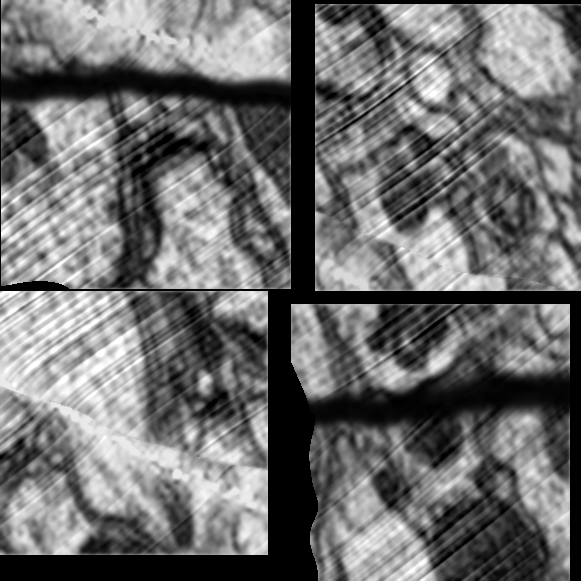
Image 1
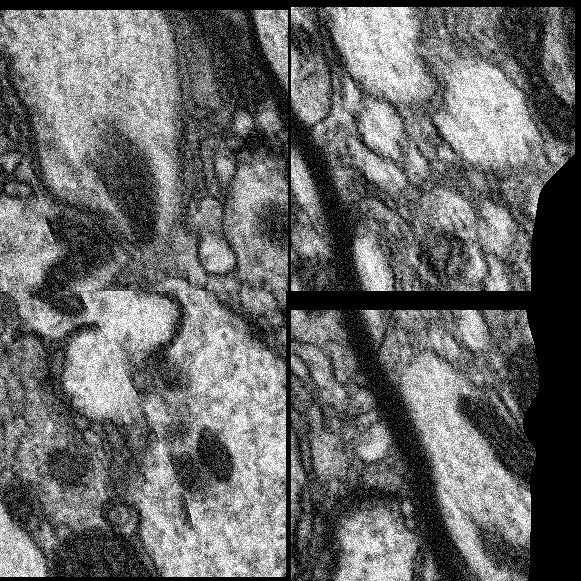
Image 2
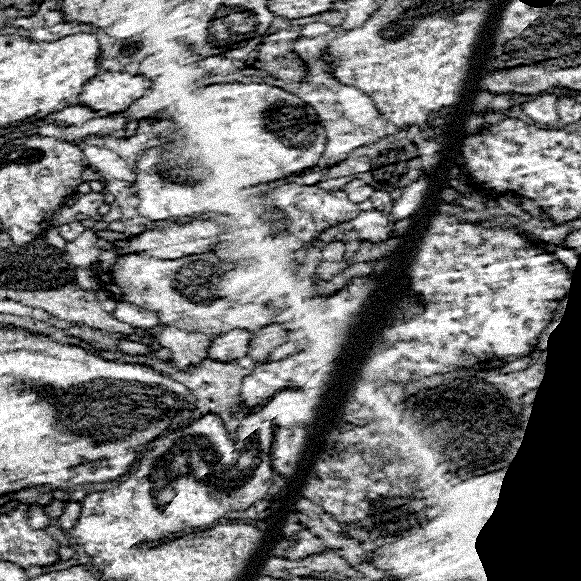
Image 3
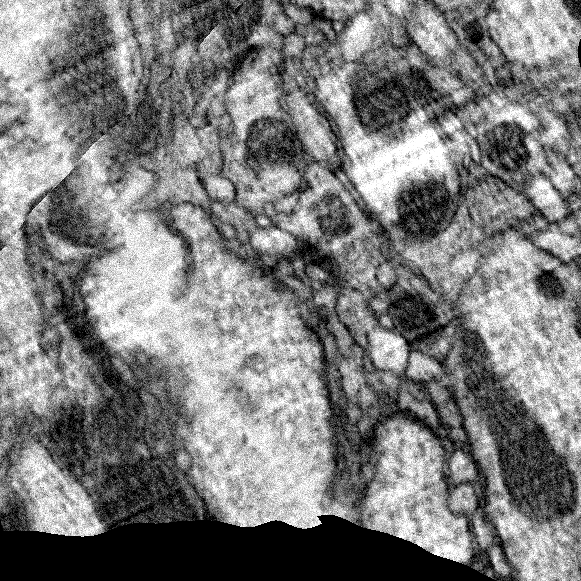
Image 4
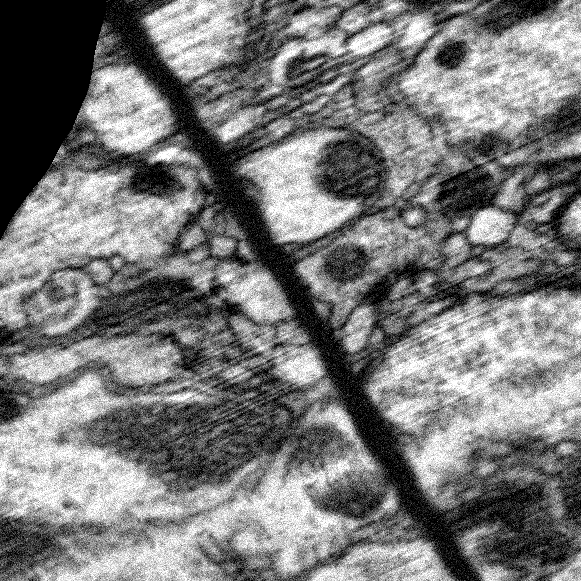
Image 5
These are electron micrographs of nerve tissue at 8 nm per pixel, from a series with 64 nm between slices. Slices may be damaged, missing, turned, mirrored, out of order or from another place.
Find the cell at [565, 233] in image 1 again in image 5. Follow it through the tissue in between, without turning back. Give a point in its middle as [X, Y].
[352, 21]

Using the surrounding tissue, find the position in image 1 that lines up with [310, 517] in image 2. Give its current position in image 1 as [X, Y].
[130, 174]

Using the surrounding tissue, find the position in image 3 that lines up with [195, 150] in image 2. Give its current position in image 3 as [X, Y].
[104, 334]

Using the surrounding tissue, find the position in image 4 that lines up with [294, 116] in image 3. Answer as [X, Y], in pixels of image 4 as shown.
[433, 216]

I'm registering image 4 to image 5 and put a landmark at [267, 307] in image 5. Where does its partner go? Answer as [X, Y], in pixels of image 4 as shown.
[242, 102]

